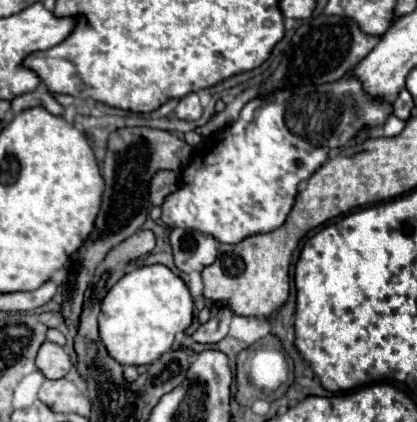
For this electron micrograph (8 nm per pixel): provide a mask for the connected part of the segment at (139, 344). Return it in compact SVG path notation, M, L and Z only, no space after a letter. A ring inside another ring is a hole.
M163 264L139 266L125 274L103 298L99 334L111 358L123 366L153 364L169 352L179 332L193 322L193 298L185 282Z

